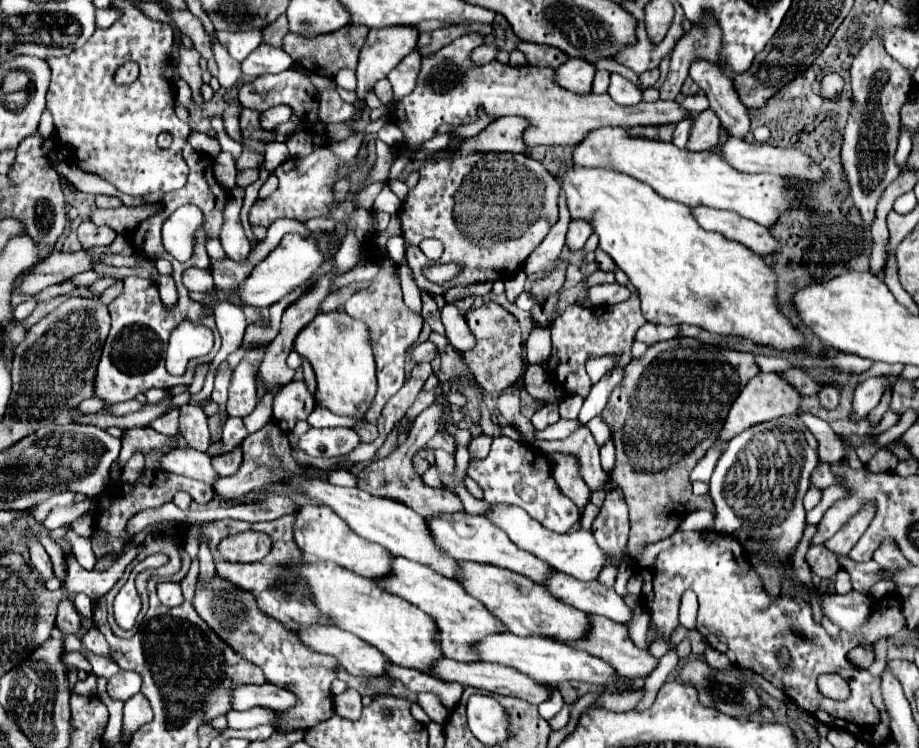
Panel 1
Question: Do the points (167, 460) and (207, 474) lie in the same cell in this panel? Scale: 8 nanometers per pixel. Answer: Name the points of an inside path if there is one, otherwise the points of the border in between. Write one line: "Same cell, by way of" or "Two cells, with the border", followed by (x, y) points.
Same cell, by way of (188, 464)

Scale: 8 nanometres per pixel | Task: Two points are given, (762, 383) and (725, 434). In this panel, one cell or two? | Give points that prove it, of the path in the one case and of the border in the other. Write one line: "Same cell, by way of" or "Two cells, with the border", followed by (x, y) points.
Same cell, by way of (747, 413)

